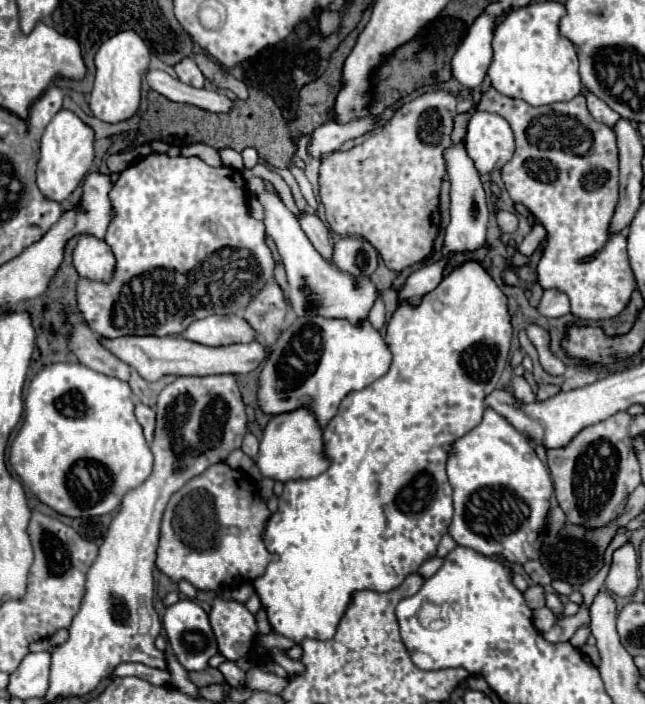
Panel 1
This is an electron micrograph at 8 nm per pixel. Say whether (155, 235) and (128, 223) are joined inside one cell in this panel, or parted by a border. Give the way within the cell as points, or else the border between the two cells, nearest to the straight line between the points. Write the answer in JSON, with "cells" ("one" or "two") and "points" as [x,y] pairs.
{"cells":"one","points":[[139,226]]}

